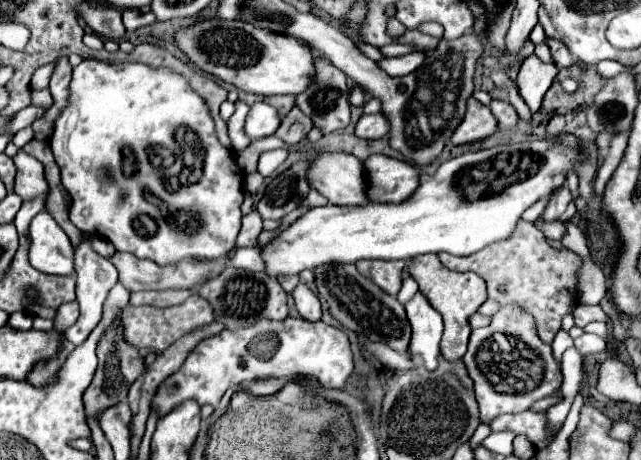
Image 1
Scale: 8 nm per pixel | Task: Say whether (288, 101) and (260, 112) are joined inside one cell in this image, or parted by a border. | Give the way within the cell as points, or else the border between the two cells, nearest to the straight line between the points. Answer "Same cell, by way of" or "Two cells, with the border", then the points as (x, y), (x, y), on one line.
Two cells, with the border (261, 99), (263, 102), (266, 102), (267, 104), (273, 106), (273, 108), (277, 111), (277, 114), (280, 117)

